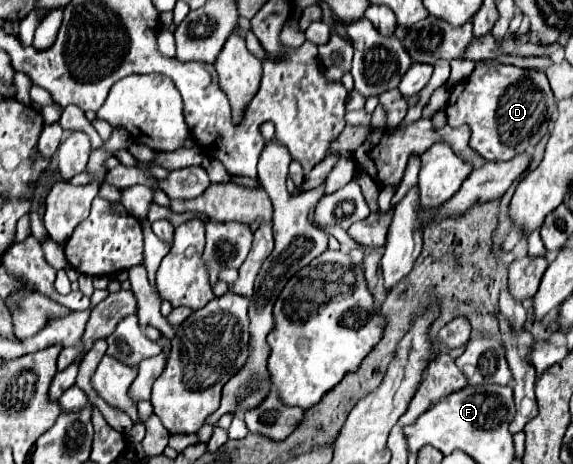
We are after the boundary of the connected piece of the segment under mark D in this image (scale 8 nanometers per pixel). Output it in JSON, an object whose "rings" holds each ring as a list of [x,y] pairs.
{"rings":[[[479,61],[471,77],[453,87],[445,113],[451,127],[459,127],[463,123],[469,125],[469,143],[485,161],[509,161],[527,151],[529,145],[537,145],[537,141],[541,141],[549,129],[553,109],[555,97],[541,71]]]}

